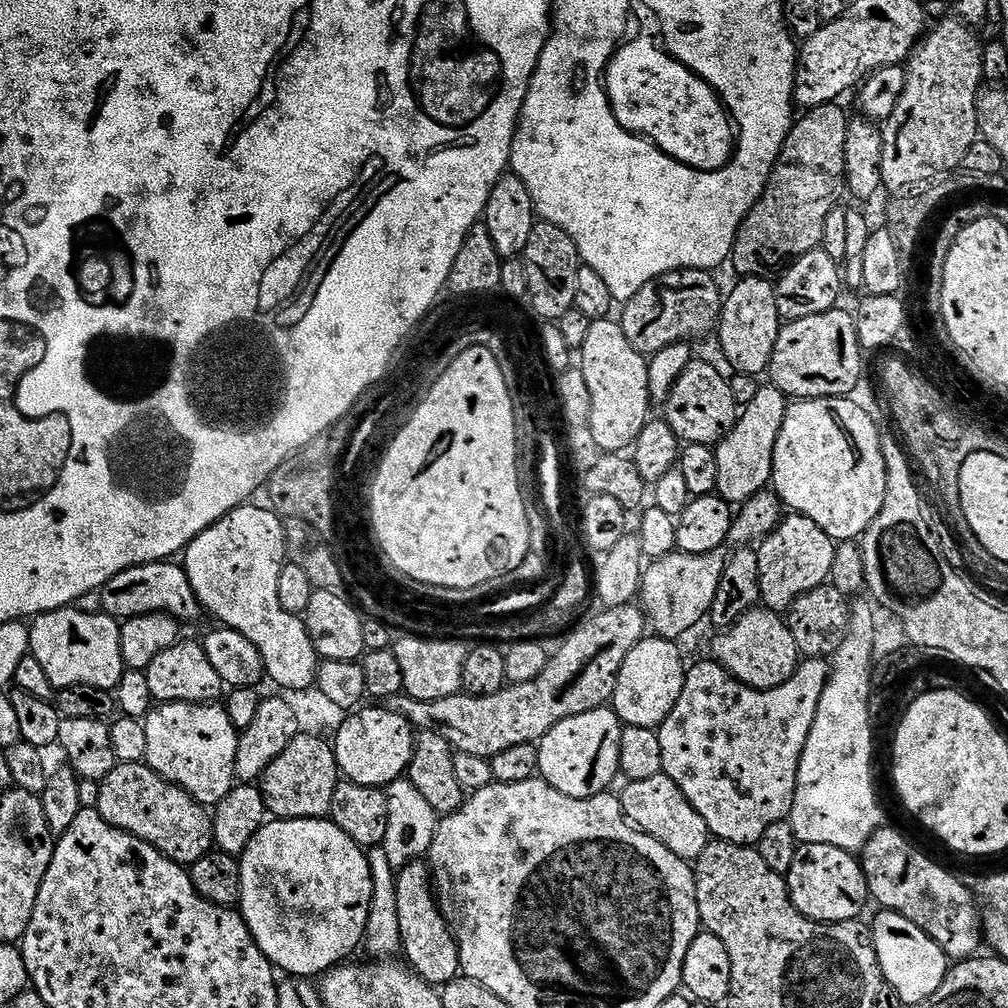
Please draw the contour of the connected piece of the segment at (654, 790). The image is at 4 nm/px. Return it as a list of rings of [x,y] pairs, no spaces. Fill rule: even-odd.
[[[662,772],[646,778],[646,780],[629,781],[624,784],[624,790],[620,792],[620,800],[622,804],[626,804],[628,812],[650,832],[658,834],[663,844],[669,849],[672,844],[676,844],[676,848],[672,849],[672,853],[678,854],[679,857],[692,862],[699,859],[710,844],[710,833],[707,828],[707,822],[702,818],[699,812],[690,805],[684,792],[680,790],[678,784]],[[684,820],[692,820],[692,824],[696,824],[696,828],[700,828],[700,840],[692,840],[692,836],[696,836],[696,828],[684,828]],[[664,828],[668,828],[668,832],[672,832],[672,828],[676,828],[676,836],[680,836],[680,840],[668,840],[668,836],[664,836]]]

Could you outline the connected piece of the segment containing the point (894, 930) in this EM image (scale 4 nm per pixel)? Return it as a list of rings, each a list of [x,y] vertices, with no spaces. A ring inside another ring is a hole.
[[[897,914],[888,916],[888,919],[876,926],[876,932],[877,952],[885,983],[891,987],[899,986],[898,996],[906,1006],[916,1006],[931,1001],[952,965],[941,946],[918,924]],[[922,952],[938,952],[938,958],[926,960],[922,958]]]

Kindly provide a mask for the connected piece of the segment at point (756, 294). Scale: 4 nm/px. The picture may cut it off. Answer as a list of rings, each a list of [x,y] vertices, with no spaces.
[[[760,274],[745,275],[738,280],[740,282],[730,296],[725,297],[725,307],[721,309],[718,326],[721,328],[722,352],[735,369],[734,372],[752,378],[767,371],[782,327],[775,285],[773,281],[770,282],[762,277],[763,275]]]

